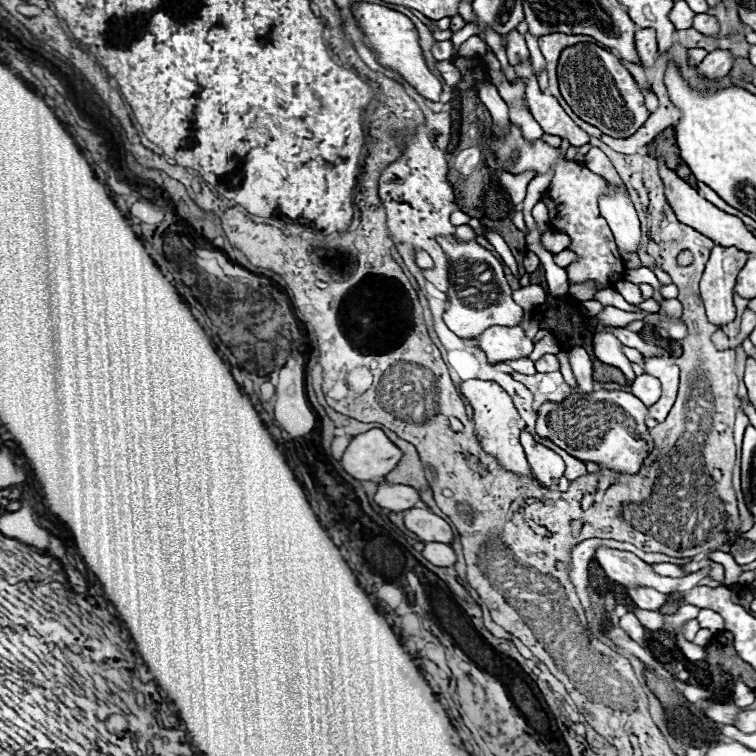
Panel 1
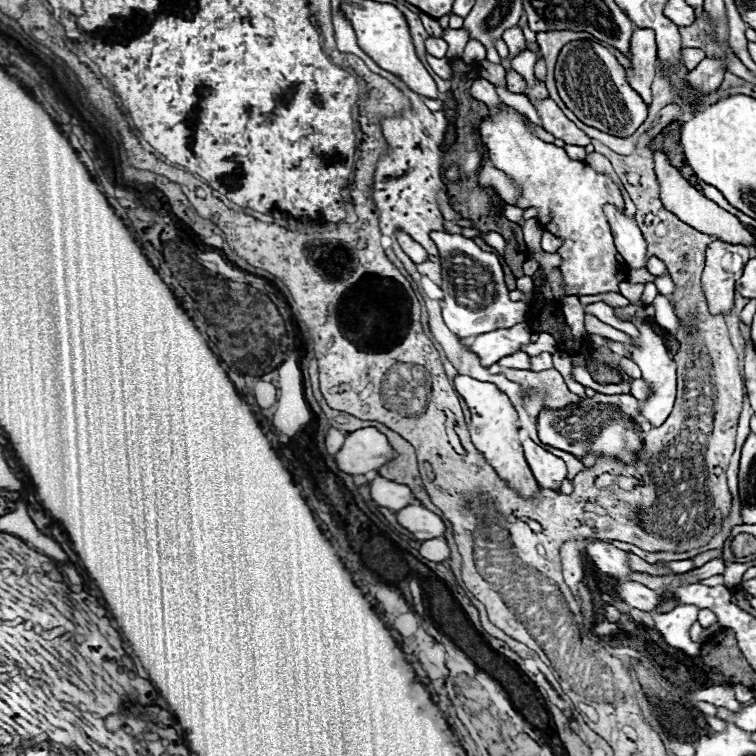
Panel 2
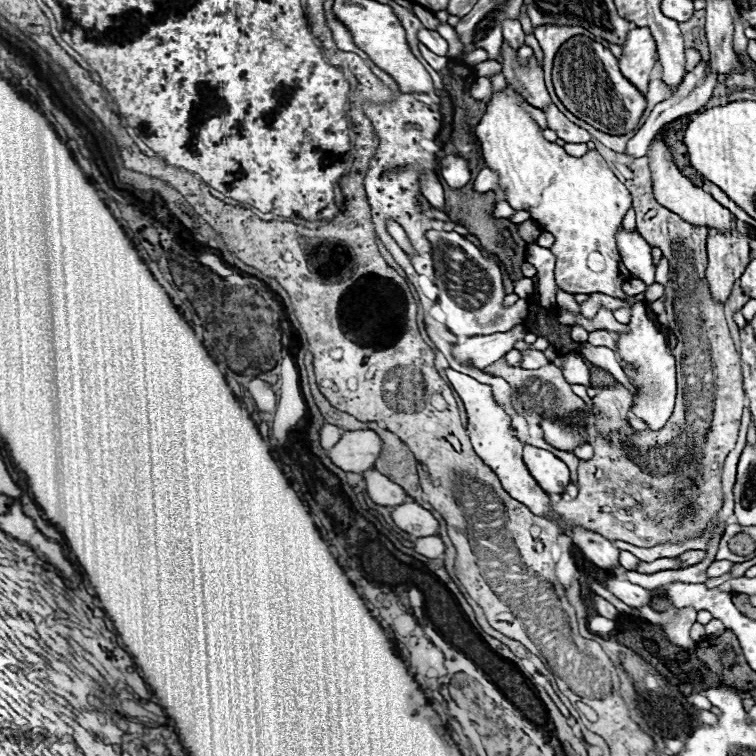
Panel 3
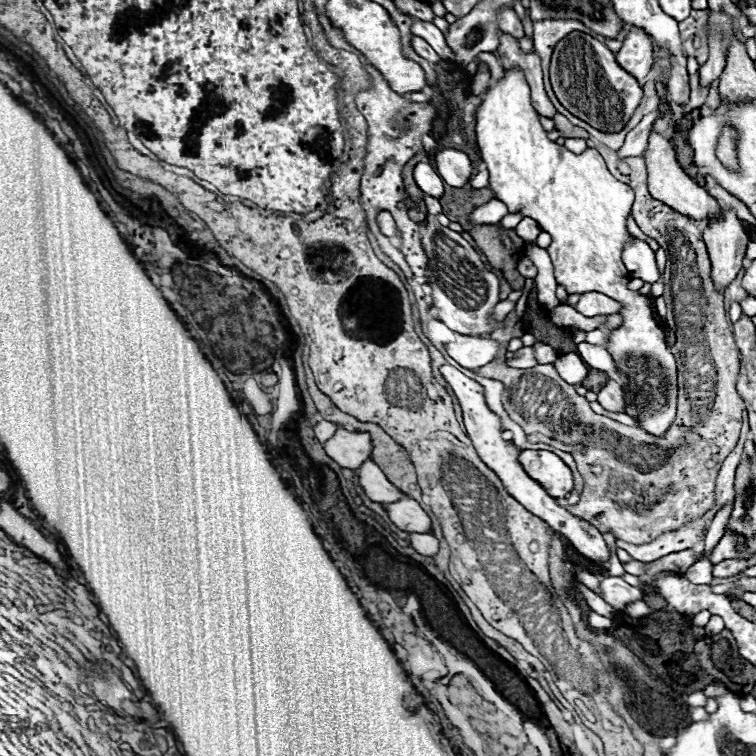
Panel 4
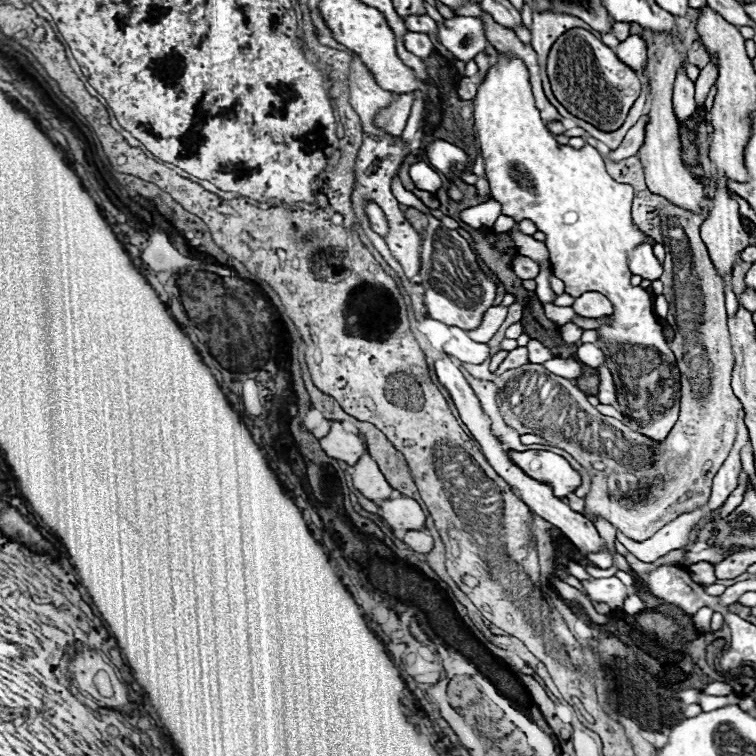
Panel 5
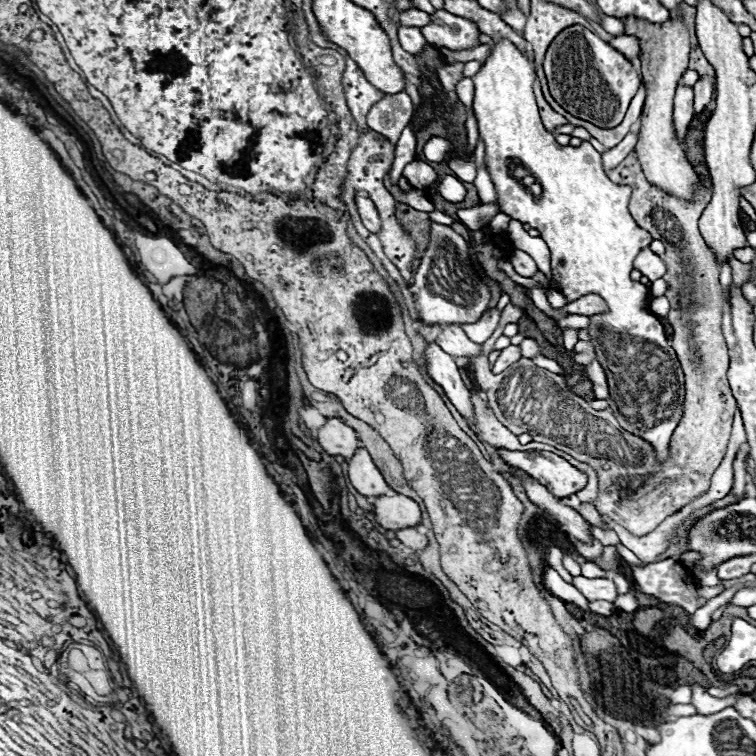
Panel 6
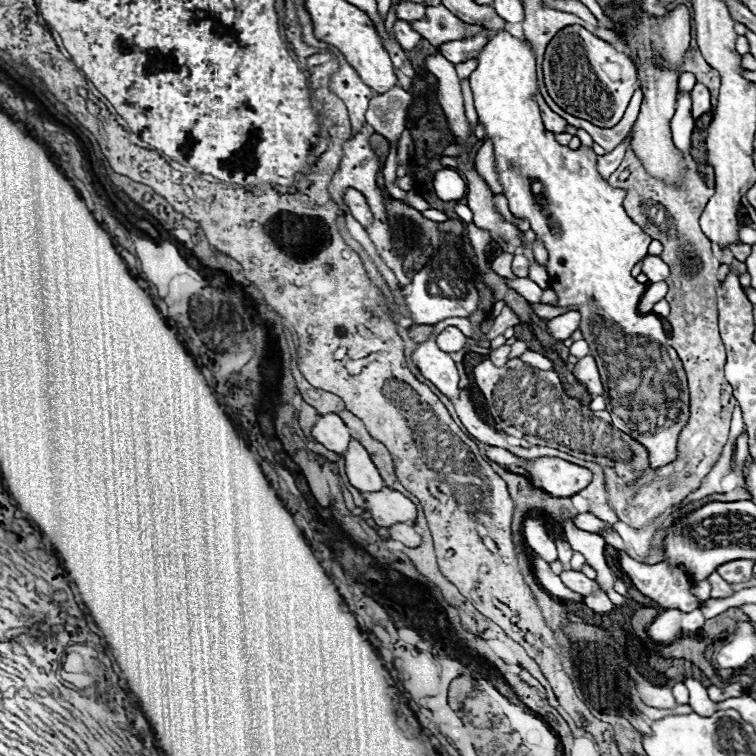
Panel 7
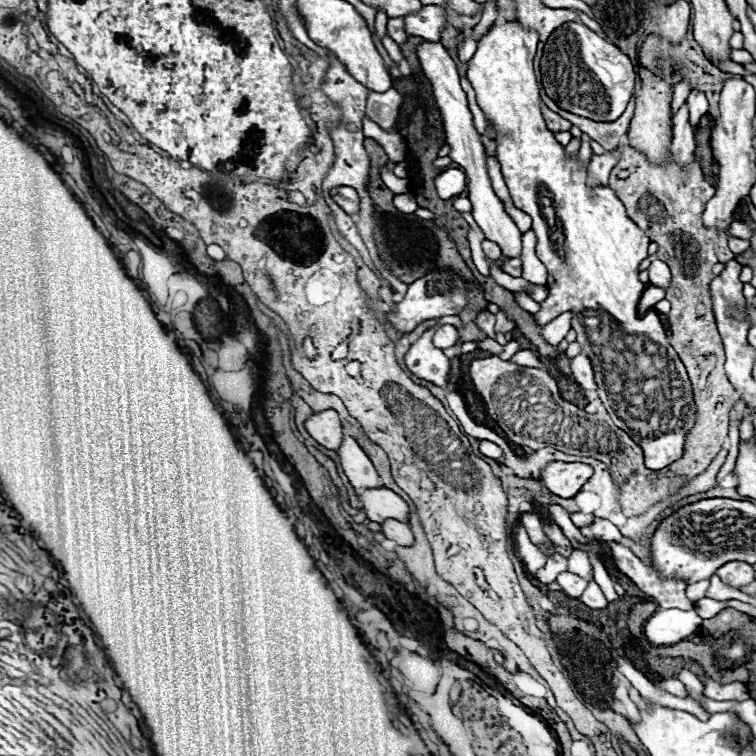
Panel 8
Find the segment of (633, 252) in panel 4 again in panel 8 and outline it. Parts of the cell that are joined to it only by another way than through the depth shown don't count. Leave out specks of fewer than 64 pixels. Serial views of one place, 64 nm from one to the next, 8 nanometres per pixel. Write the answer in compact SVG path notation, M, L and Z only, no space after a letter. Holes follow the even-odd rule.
M652 260L648 272L650 272L650 284L652 286L658 286L664 290L670 286L670 268L662 260Z

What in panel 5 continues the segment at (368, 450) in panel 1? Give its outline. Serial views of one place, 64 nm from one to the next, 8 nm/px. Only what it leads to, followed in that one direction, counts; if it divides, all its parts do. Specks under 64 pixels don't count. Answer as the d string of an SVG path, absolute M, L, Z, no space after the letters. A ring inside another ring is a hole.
M332 422L330 432L320 438L324 452L330 458L344 460L346 464L356 464L356 460L366 452L366 442L360 434L346 432L340 422Z

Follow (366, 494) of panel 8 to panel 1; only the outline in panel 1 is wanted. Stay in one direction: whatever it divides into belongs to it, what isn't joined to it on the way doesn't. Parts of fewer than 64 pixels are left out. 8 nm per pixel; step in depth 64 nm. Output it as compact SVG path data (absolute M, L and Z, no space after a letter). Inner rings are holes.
M410 508L404 512L404 526L422 542L452 542L450 526L428 508Z

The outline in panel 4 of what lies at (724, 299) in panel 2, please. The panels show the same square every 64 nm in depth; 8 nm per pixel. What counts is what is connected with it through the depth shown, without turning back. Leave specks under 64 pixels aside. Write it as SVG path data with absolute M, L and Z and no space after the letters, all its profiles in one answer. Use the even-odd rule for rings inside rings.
M722 206L722 214L708 222L704 242L712 260L712 280L716 282L716 288L724 290L744 266L746 246L750 242L734 208Z

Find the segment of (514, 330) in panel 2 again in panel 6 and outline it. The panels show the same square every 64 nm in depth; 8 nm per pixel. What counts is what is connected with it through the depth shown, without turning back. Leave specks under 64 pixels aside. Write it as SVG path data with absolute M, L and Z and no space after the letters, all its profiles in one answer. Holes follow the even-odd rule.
M452 324L452 326L446 326L444 328L444 334L442 338L438 340L440 348L452 356L466 356L466 358L474 358L474 356L480 356L482 350L480 350L480 344L474 344L472 340L468 340L468 336L462 332L460 326Z

